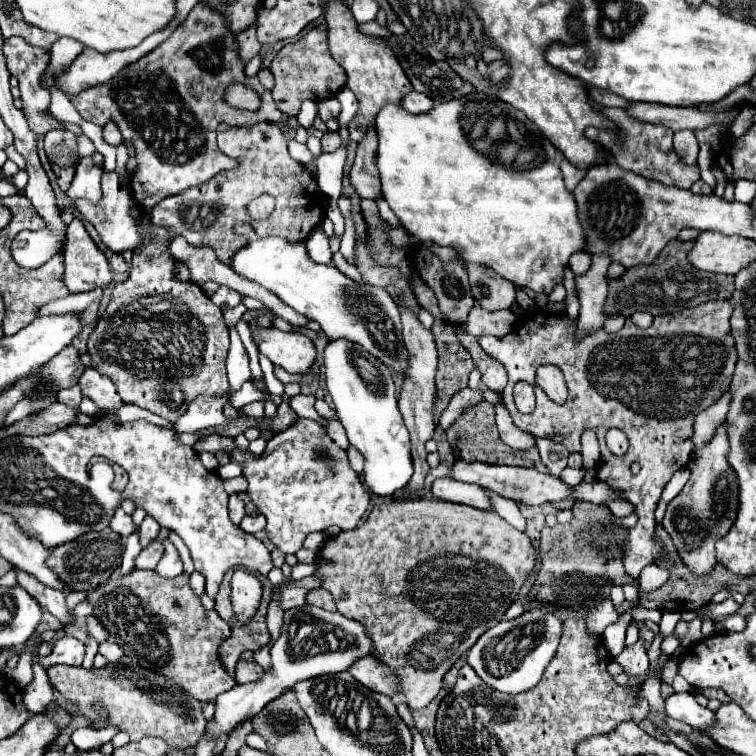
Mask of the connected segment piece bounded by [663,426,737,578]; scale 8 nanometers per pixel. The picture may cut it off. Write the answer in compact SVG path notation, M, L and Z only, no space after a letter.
M721 426L705 448L695 450L695 456L689 462L691 478L681 494L667 504L663 518L663 528L669 532L681 562L699 578L713 572L717 564L715 542L731 530L733 518L737 518L737 476L729 462L725 462L727 452L729 440L725 440L725 426Z

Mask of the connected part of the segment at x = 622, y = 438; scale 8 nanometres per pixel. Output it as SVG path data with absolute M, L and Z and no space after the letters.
M611 428L605 436L605 442L607 442L607 448L611 450L611 454L615 454L615 456L625 456L627 454L629 440L627 440L625 432L621 432L617 428Z

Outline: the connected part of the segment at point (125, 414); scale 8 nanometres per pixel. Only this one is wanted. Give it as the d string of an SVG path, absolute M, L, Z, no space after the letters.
M124 403L120 408L115 410L104 410L106 414L113 414L124 424L127 422L133 422L139 419L148 420L148 422L157 425L159 427L165 429L175 429L174 423L153 414L152 412L139 408L137 405L134 404L127 404Z

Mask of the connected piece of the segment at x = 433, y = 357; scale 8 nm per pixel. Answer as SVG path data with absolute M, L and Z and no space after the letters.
M393 296L395 304L399 306L401 312L401 324L403 324L403 340L405 346L409 350L409 370L405 374L403 380L403 390L399 396L399 410L403 414L403 422L411 434L411 456L413 456L413 466L415 466L415 474L409 482L409 490L421 490L423 480L429 472L429 464L427 464L427 450L425 450L425 442L433 438L435 432L435 424L433 424L433 398L435 398L435 372L437 372L437 348L435 348L435 340L433 340L433 332L423 328L423 324L419 322L419 318Z

